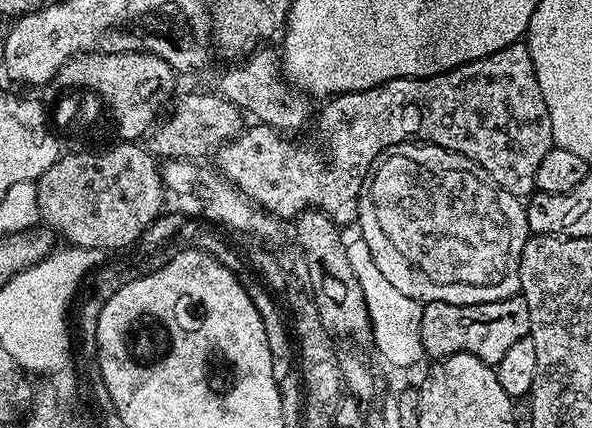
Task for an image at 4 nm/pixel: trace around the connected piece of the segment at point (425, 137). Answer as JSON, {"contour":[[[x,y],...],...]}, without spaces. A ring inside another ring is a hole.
{"contour":[[[523,41],[429,78],[395,78],[381,86],[359,90],[357,94],[337,94],[321,106],[324,107],[321,110],[319,107],[314,126],[316,122],[316,134],[324,150],[316,142],[292,142],[296,140],[281,134],[273,126],[252,124],[215,151],[215,169],[238,187],[249,202],[279,220],[295,219],[302,211],[311,208],[321,210],[334,219],[337,226],[344,228],[347,222],[357,221],[360,190],[376,165],[376,157],[399,142],[423,142],[453,150],[455,154],[465,154],[486,168],[506,192],[521,200],[537,189],[539,165],[553,147],[550,112],[546,100],[542,100],[542,88],[538,88],[534,60],[530,60],[530,52]]]}

